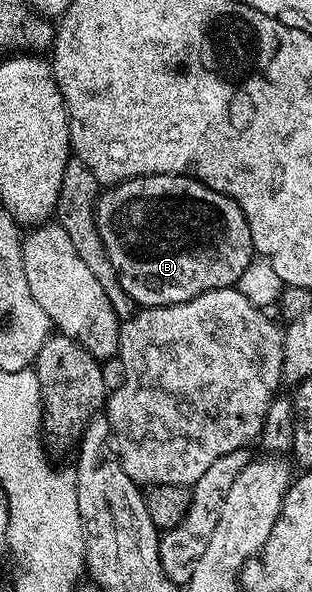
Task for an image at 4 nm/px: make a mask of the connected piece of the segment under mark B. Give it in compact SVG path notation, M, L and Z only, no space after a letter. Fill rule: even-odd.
M143 175L139 179L125 179L121 183L112 184L108 189L102 190L97 196L95 204L97 213L97 232L105 246L107 257L117 271L123 289L133 298L134 304L142 308L166 307L172 303L182 303L201 295L205 291L220 291L222 287L233 287L243 275L249 263L254 258L255 252L251 241L249 226L243 217L241 207L231 197L211 189L201 180L183 175Z

